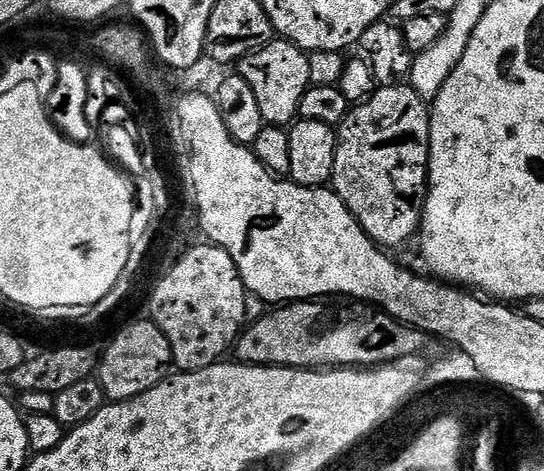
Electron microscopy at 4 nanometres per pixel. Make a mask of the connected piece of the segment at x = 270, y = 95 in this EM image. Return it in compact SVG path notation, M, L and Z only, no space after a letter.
M273 38L269 44L255 48L238 61L238 75L254 90L254 99L268 126L288 126L299 117L302 94L310 86L309 53L283 38Z

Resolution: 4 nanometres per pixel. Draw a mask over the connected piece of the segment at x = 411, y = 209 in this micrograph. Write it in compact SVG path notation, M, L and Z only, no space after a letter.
M395 82L391 85L381 85L366 101L349 109L347 118L337 127L334 170L331 172L330 187L332 191L338 194L342 199L347 209L354 214L355 220L362 226L367 236L383 249L393 250L392 248L406 243L411 237L413 239L419 231L420 218L424 208L424 199L427 196L430 116L431 111L427 101L424 101L421 96L413 90L411 85L404 82Z

